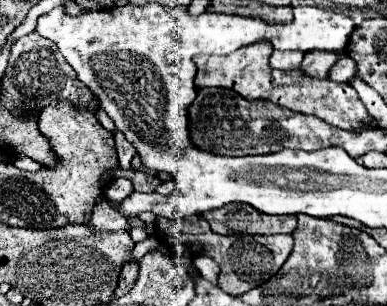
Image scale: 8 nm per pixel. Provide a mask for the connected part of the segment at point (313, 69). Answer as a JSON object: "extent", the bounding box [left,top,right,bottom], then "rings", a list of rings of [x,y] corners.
{"extent":[302,50,346,78],"rings":[[[314,50],[314,52],[308,52],[302,60],[302,70],[310,76],[310,78],[328,78],[328,72],[330,68],[340,60],[344,58],[346,52],[326,52],[326,50]]]}

